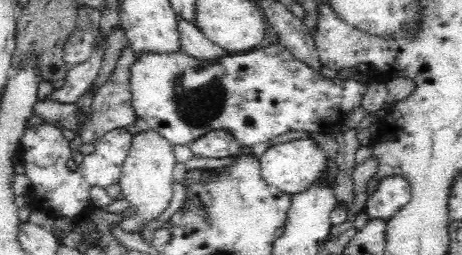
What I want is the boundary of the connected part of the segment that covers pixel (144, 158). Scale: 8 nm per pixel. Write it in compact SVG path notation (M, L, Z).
M153 129L132 134L119 182L124 198L129 201L129 209L134 211L134 214L118 223L125 233L142 232L148 222L156 219L168 207L173 194L173 146Z

